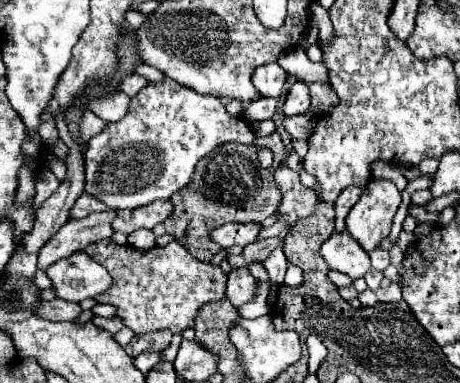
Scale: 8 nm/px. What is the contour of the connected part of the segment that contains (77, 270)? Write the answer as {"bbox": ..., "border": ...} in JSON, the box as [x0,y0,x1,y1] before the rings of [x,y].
{"bbox":[45,251,113,303],"border":[[[75,251],[73,255],[53,263],[45,273],[51,277],[57,297],[65,301],[79,303],[109,291],[113,285],[109,271],[95,263],[93,257],[85,255],[85,251]]]}

